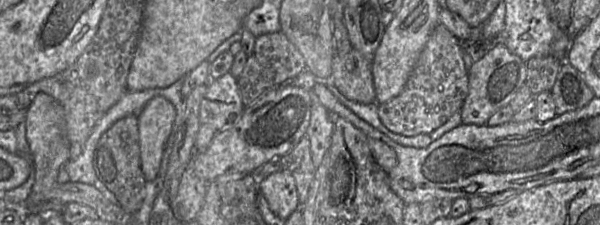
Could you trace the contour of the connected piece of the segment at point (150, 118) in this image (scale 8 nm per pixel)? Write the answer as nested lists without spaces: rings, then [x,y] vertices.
[[[155,96],[138,117],[141,169],[146,181],[152,181],[160,170],[163,151],[176,118],[176,109],[165,97]]]

